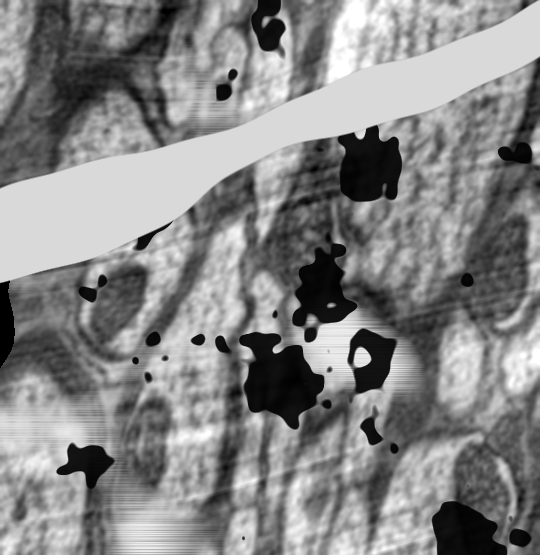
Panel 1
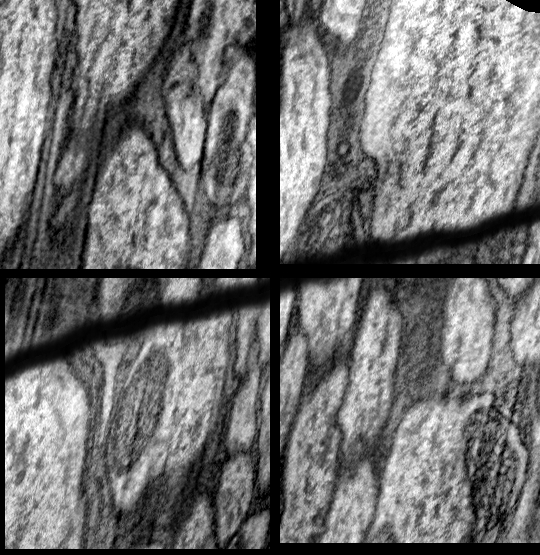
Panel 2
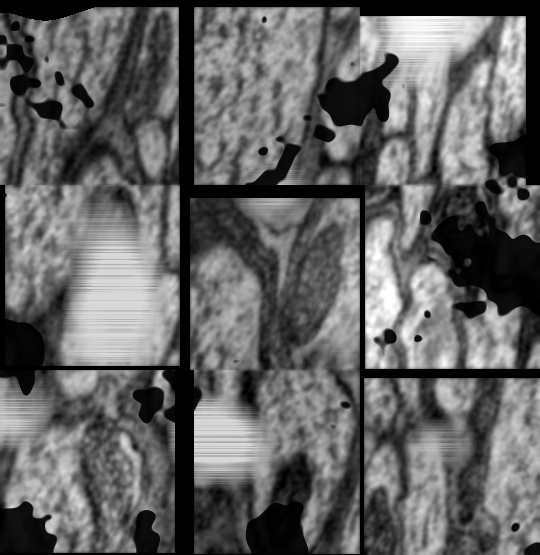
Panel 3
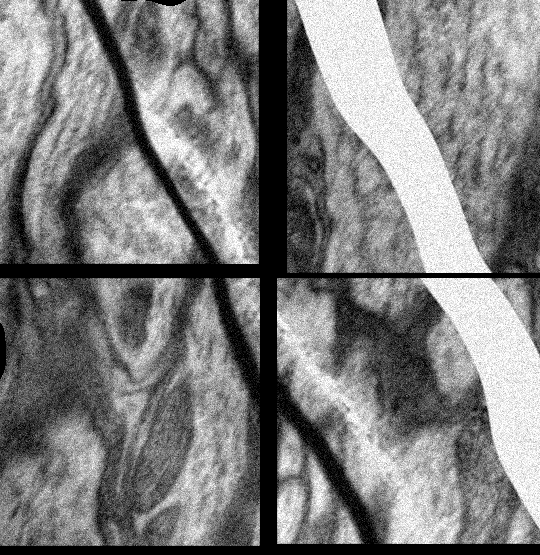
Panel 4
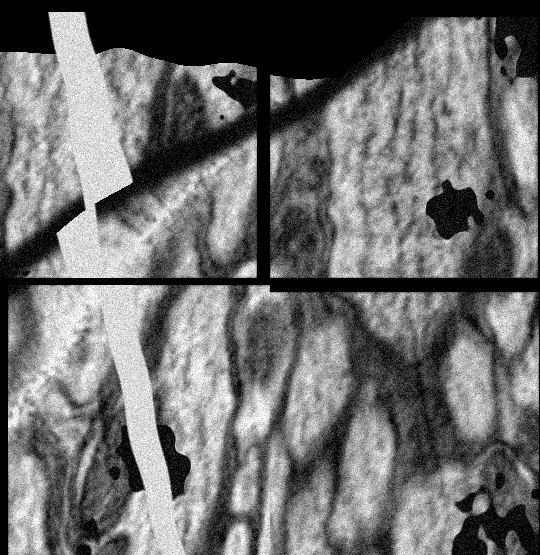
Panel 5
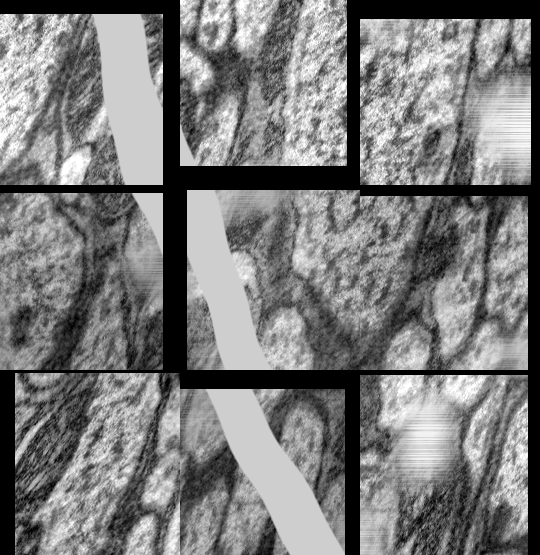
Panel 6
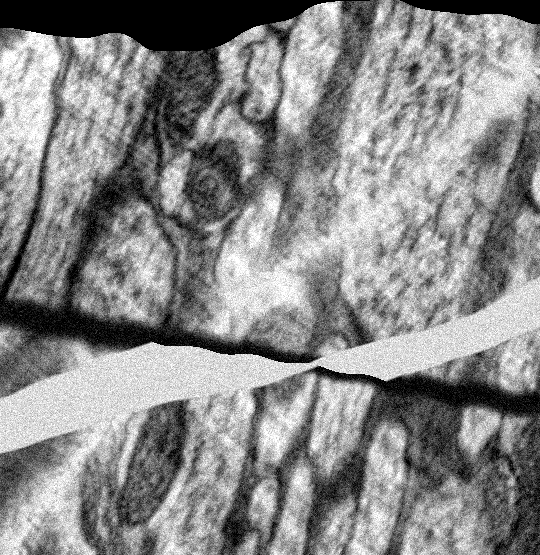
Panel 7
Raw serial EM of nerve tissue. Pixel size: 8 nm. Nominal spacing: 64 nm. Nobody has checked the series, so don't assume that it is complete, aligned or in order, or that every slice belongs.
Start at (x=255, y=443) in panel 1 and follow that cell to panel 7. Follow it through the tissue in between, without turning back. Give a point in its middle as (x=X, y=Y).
(x=263, y=502)

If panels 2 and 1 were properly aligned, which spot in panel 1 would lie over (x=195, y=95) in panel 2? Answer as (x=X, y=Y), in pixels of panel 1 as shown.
(x=191, y=75)

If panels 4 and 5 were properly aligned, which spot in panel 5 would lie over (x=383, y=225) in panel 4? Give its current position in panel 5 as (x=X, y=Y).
(x=385, y=245)

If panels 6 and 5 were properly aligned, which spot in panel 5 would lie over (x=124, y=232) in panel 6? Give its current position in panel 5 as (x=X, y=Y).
(x=207, y=216)

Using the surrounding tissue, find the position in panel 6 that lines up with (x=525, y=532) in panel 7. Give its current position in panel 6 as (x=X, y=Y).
(x=438, y=509)

